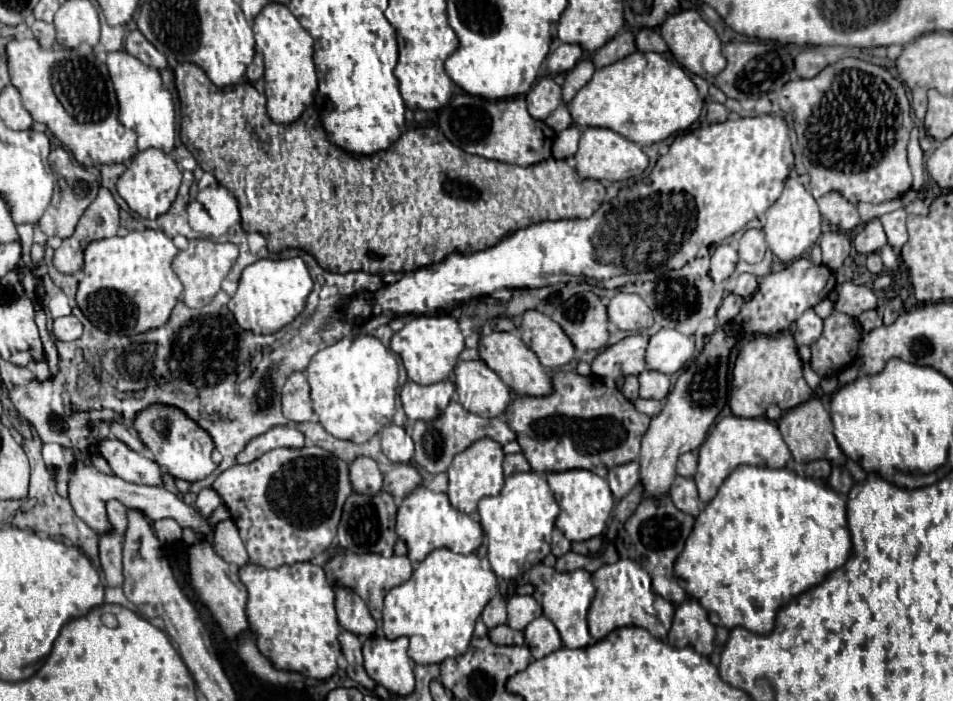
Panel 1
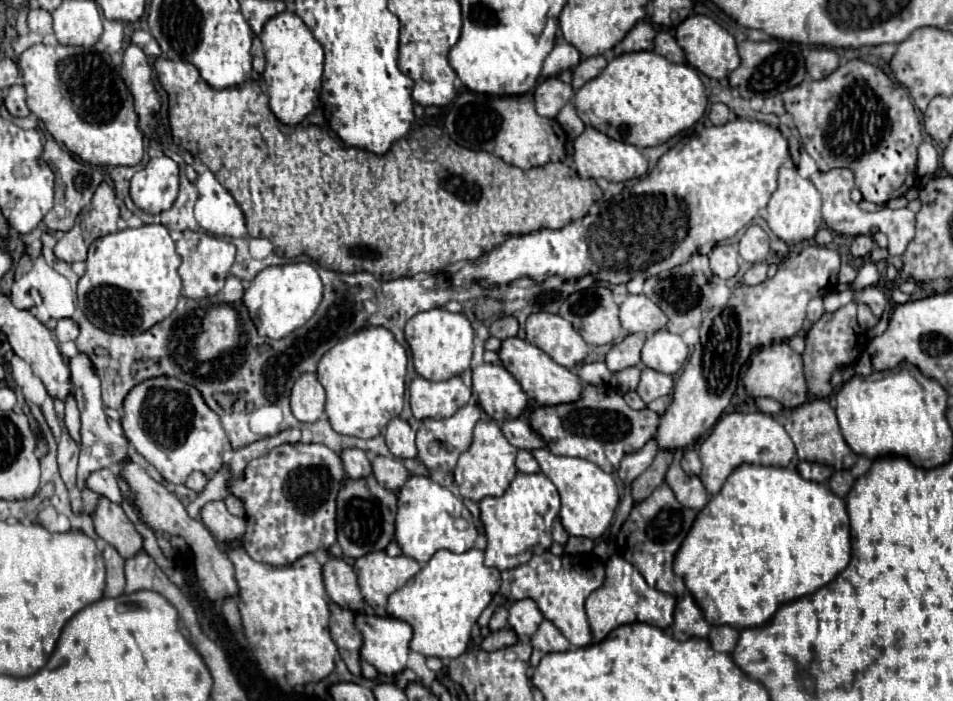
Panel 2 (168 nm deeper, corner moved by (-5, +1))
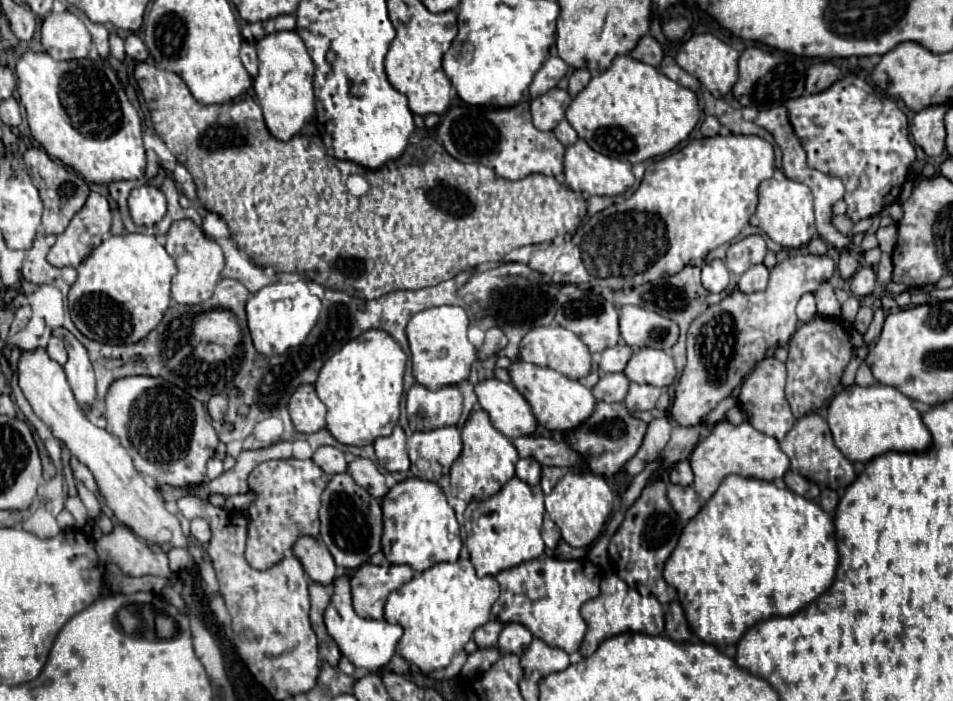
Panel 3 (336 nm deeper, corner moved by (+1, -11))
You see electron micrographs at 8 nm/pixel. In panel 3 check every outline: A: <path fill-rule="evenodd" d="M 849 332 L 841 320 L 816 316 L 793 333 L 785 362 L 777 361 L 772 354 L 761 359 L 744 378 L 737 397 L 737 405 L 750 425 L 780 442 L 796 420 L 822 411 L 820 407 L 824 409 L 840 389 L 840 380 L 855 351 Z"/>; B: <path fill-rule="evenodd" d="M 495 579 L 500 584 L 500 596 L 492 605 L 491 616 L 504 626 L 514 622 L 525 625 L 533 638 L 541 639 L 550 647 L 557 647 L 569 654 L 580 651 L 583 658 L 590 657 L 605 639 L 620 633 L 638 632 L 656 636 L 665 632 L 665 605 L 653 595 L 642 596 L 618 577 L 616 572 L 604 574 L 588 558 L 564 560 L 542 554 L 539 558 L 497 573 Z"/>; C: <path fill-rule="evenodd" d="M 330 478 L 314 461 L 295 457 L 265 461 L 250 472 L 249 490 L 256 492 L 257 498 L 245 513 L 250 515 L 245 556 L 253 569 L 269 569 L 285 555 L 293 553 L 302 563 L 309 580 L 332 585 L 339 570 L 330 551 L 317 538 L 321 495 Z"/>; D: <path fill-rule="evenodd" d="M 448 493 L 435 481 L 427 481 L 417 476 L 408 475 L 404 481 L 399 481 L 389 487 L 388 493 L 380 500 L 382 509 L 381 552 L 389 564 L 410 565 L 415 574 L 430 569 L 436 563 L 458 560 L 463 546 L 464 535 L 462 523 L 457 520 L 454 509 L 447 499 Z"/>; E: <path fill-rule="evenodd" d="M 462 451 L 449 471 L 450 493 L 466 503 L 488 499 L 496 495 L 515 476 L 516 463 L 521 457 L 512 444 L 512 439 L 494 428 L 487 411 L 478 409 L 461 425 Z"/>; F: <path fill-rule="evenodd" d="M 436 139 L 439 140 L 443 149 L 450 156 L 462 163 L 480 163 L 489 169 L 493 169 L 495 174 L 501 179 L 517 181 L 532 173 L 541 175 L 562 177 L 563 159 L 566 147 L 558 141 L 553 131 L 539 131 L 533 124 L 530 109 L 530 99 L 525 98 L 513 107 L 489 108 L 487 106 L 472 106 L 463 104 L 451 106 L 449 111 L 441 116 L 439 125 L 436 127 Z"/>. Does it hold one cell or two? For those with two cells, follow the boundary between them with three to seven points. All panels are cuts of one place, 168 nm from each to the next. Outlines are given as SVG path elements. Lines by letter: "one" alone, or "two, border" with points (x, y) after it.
A: two, border (785, 362), (786, 380), (784, 396), (789, 404), (791, 413), (796, 419)
B: two, border (604, 574), (599, 583), (599, 592), (580, 607), (586, 627), (579, 650)
C: two, border (316, 537), (301, 535), (293, 543), (291, 552)
D: one
E: one
F: one

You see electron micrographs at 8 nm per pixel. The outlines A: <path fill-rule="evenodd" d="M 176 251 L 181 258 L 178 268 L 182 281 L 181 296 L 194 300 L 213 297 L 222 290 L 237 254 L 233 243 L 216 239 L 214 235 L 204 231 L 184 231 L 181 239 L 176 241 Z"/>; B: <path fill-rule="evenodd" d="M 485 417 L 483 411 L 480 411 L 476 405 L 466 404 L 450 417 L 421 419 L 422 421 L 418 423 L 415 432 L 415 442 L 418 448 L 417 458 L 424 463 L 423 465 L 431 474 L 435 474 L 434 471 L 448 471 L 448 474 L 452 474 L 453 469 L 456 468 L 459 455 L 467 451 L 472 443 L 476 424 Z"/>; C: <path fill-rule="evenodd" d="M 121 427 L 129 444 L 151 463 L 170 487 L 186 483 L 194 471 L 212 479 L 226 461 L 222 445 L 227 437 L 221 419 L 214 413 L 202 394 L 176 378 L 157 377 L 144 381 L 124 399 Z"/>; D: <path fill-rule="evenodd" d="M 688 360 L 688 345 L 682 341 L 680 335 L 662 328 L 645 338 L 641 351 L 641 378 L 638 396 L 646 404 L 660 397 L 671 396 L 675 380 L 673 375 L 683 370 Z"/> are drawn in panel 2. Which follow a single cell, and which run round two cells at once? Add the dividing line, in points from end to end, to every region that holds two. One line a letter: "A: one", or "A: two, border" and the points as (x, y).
A: one
B: one
C: one
D: two, border (642, 367), (653, 368), (669, 375)

